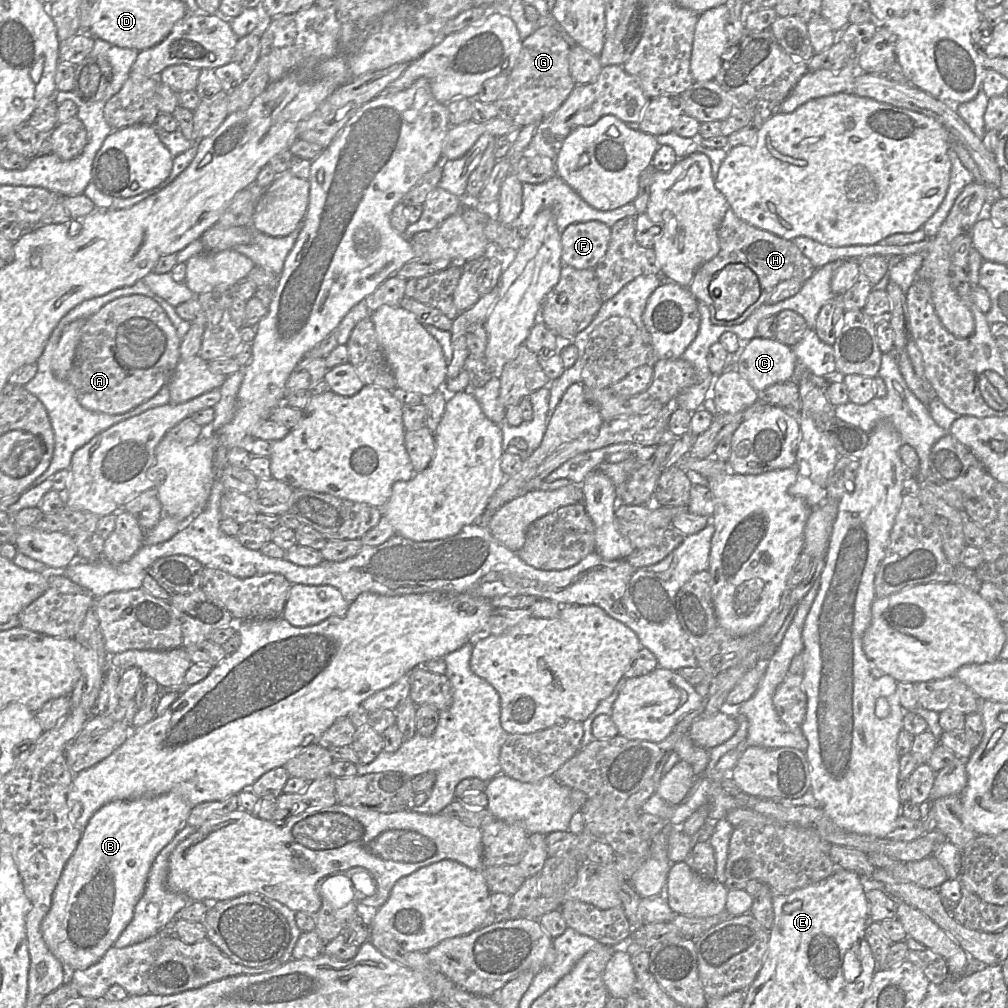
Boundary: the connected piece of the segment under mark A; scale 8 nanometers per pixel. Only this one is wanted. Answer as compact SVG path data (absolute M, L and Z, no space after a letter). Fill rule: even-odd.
M140 294L123 296L109 302L86 320L67 381L75 388L83 408L110 415L124 414L168 384L180 360L180 344L176 328L155 300Z

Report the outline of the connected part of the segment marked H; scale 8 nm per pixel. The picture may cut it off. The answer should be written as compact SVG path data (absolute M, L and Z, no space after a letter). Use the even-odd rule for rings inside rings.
M730 208L726 211L725 216L720 223L718 237L718 254L699 267L692 282L689 284L689 290L697 301L701 301L708 306L710 317L714 324L730 326L743 323L754 311L767 301L768 297L779 283L789 279L797 279L801 282L805 282L816 271L812 262L798 249L793 241L783 239L768 231L749 225L739 219ZM732 263L742 263L758 276L761 294L759 299L740 317L733 320L717 319L715 304L709 293L709 286L717 274L725 266Z

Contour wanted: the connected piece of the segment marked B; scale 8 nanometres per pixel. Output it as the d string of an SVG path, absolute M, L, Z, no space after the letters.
M176 793L112 801L101 807L84 828L52 895L51 907L41 923L43 939L68 971L86 969L113 946L131 921L150 869L160 851L187 825L192 805Z

